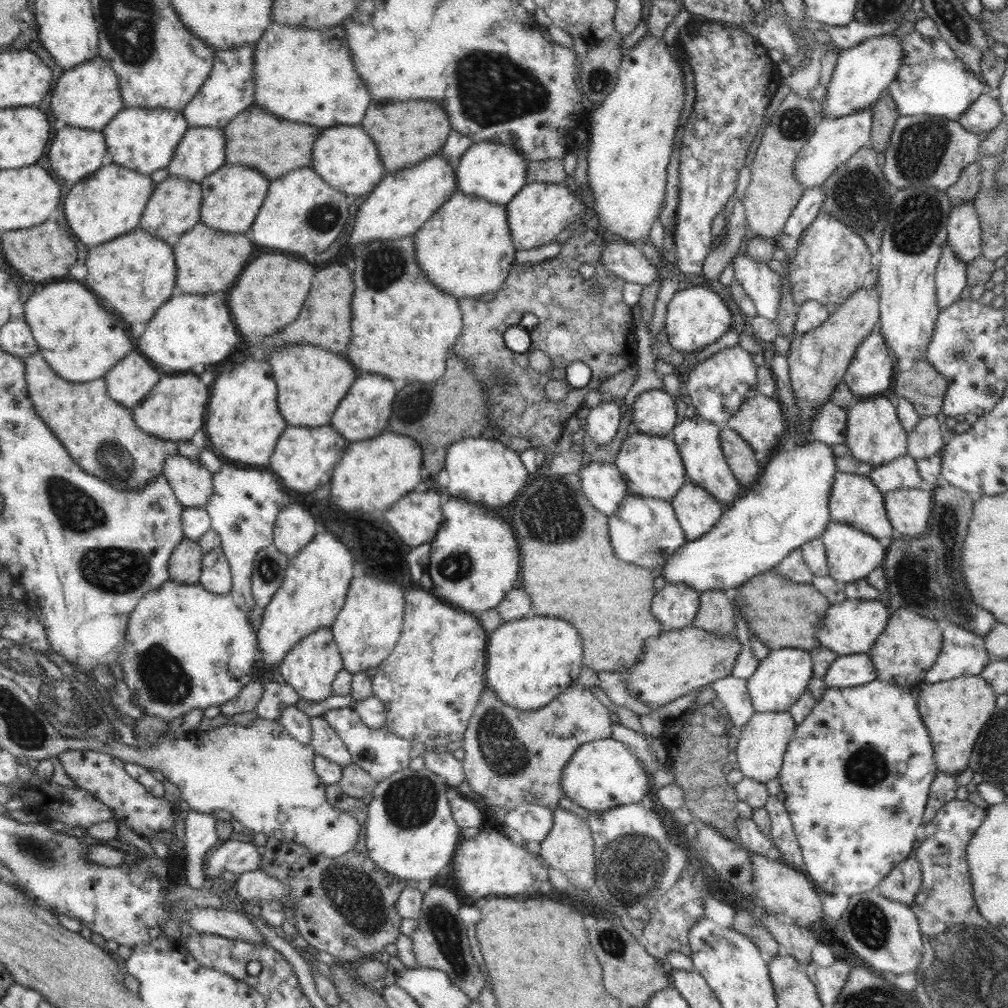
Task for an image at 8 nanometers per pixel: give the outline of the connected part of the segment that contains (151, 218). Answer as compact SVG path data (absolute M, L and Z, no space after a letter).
M168 176L154 187L137 228L146 230L154 237L158 236L158 239L166 241L172 246L175 245L182 234L189 232L195 224L200 223L201 192L200 182L178 178L177 176Z

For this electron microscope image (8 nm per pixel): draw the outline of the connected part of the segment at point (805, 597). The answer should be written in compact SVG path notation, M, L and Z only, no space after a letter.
M770 570L753 576L739 587L731 593L732 599L740 607L749 630L757 634L768 649L800 648L810 652L821 646L815 632L830 603L814 585L794 583L775 570Z

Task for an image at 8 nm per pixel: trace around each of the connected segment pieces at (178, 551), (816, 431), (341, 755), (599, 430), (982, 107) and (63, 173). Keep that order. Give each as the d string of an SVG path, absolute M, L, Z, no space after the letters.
M183 537L169 558L169 580L184 585L197 585L201 575L203 555L198 541Z
M826 401L815 408L809 426L813 440L830 445L845 444L847 411L837 404Z
M324 716L310 718L311 742L315 754L325 756L330 762L340 766L348 766L353 762L347 744L340 740L334 728L326 723Z
M602 401L590 409L587 422L588 434L598 445L608 444L616 436L624 409L619 401Z
M983 92L976 101L960 116L961 126L976 135L990 133L1005 118L1002 106L994 93Z
M60 125L56 136L50 142L48 162L50 162L52 170L54 170L54 174L64 180L64 182L68 182L68 184L76 184L94 174L107 161L107 144L102 132Z

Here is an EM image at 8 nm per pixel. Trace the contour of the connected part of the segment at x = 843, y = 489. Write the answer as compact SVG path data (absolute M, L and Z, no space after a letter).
M838 471L834 475L828 504L832 521L853 526L873 536L876 540L891 538L893 526L888 520L883 494L876 488L876 485L869 477Z

